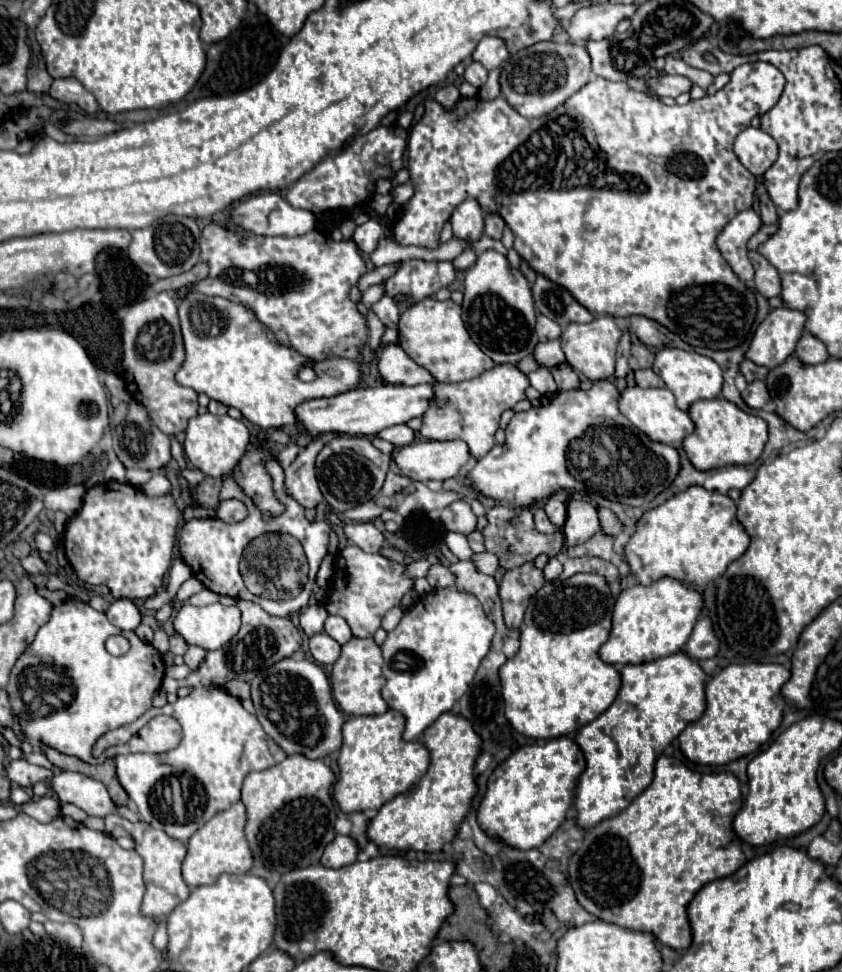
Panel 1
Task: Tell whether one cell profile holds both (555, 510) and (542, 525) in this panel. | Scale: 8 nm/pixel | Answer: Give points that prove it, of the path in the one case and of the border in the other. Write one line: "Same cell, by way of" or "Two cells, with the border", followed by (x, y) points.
Two cells, with the border (541, 505), (542, 508), (545, 510), (546, 516), (549, 517), (549, 519), (555, 525), (558, 525), (558, 528), (561, 529)

